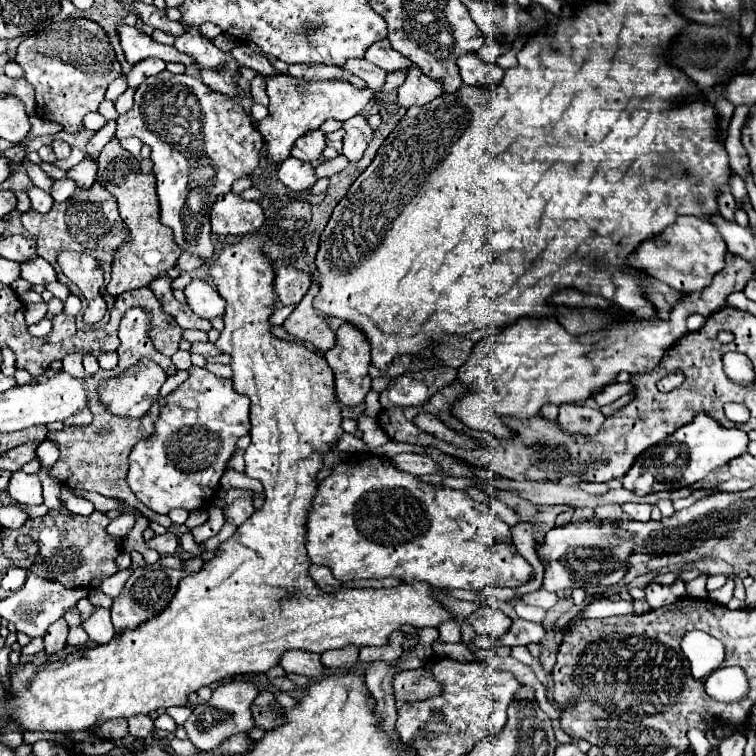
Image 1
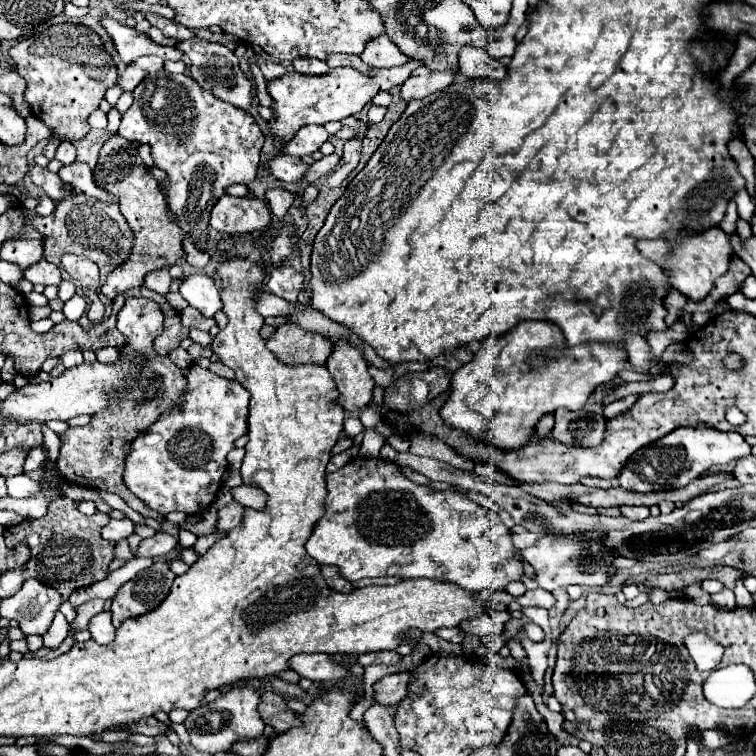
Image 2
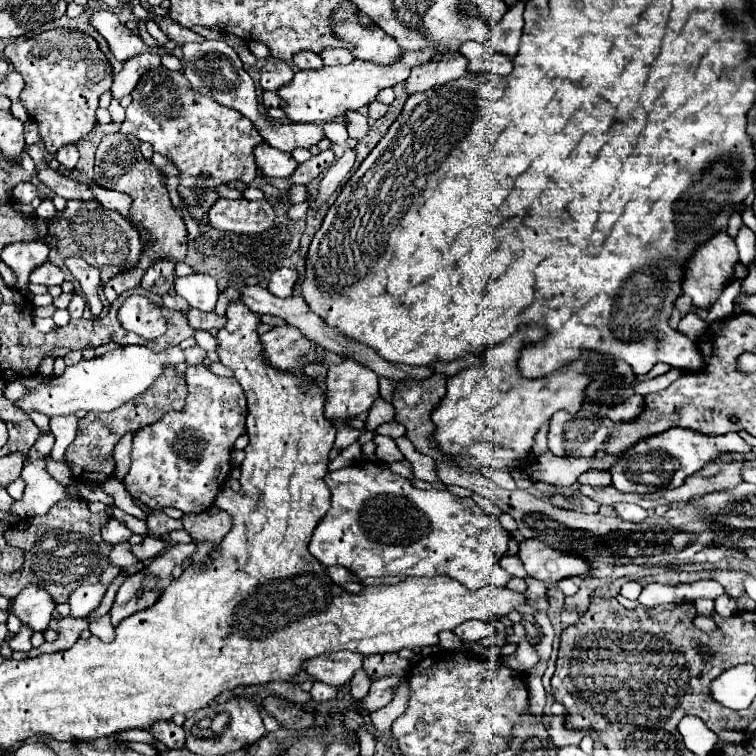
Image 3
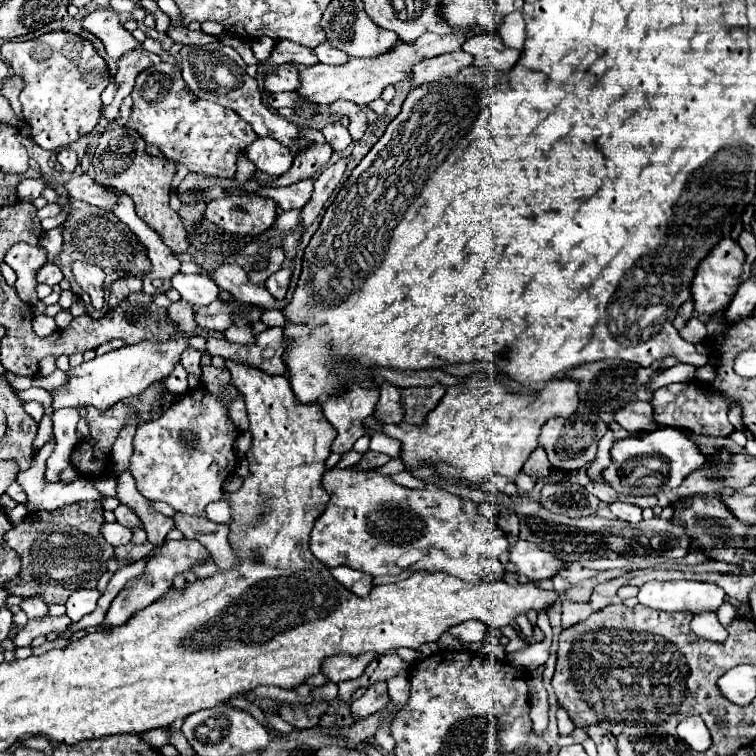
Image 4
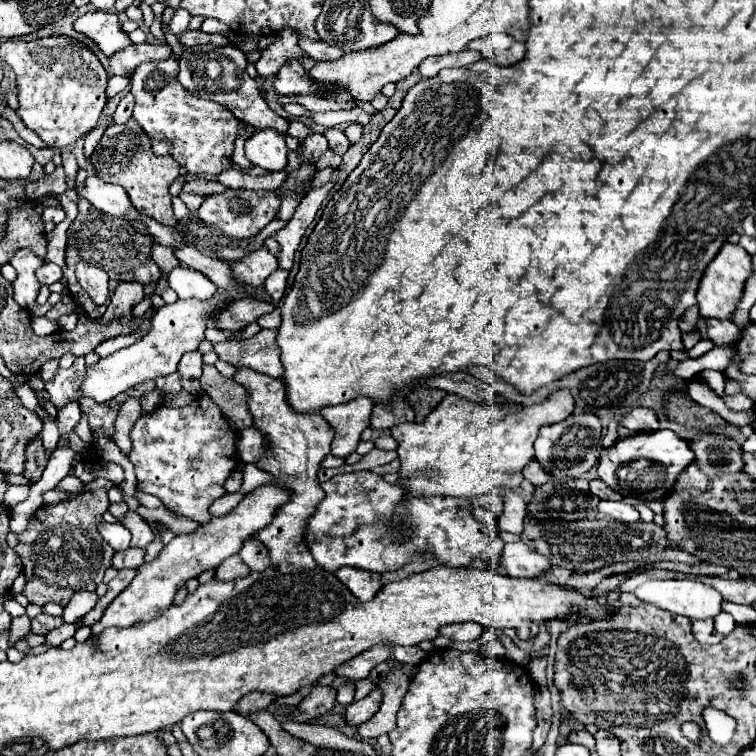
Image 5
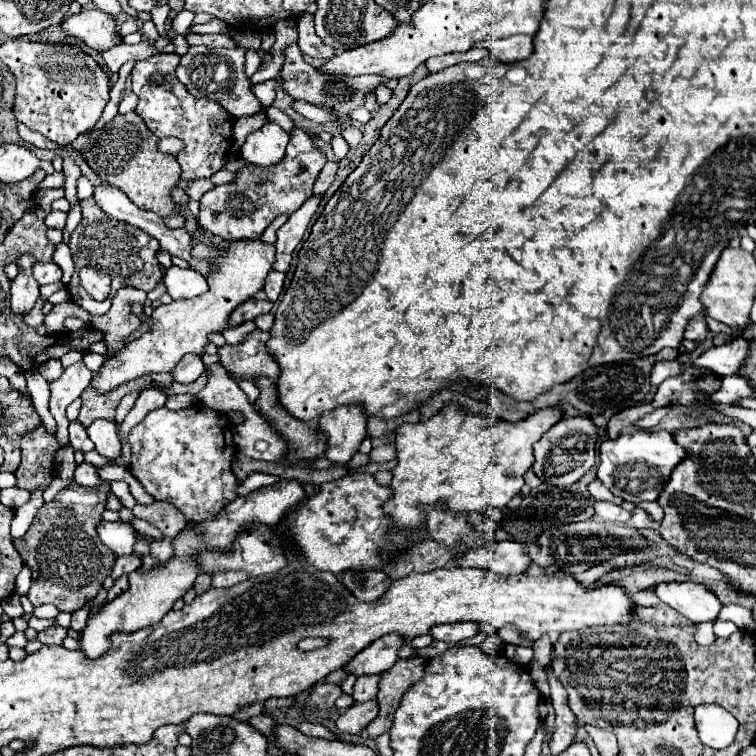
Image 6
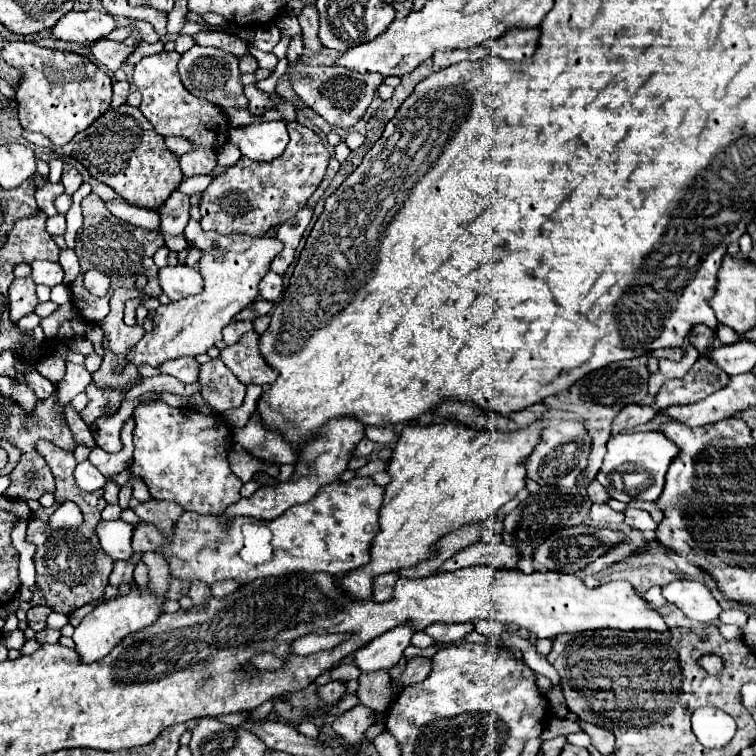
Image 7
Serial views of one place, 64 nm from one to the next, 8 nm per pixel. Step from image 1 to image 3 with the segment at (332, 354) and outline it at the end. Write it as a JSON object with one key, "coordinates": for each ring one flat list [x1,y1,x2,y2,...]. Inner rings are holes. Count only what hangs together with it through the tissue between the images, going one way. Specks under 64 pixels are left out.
{"coordinates":[[344,360,342,364,338,366,332,366,328,370,328,376,326,376,326,382,324,382,324,394,326,394,326,418,332,420,332,424,336,426,338,430,338,436,336,436,336,448,338,450,344,450,348,448,350,444,354,444,364,430,356,430,352,428,348,422,360,414,368,414,368,410,372,408,372,404,380,398,380,392,378,392,378,376,364,368,362,364,354,362,354,360]]}

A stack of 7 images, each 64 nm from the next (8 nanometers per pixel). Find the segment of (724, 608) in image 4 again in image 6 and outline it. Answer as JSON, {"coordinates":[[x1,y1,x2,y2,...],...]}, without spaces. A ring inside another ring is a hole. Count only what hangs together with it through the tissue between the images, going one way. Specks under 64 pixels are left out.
{"coordinates":[[720,620,714,622,714,634,716,634,716,636,728,638,728,636,732,636,734,632,736,632,736,626,734,626,732,622,720,622]]}

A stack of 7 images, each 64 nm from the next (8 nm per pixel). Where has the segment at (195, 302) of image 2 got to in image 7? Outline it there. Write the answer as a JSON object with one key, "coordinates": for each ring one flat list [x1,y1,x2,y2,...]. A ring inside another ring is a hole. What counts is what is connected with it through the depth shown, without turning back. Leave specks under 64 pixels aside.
{"coordinates":[[186,264,160,268,158,280,160,280,160,286,162,286,164,294,170,300,178,300,178,298,196,294,202,288,202,276,200,276,200,272,196,268,186,266]]}

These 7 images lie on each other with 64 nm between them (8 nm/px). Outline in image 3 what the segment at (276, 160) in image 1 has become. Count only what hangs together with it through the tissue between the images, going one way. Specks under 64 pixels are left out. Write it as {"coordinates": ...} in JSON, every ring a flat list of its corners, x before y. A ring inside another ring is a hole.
{"coordinates":[[430,44,422,50,402,52,400,60,388,66,380,66,366,60,354,60,352,64,346,66,322,66,316,70,298,70,292,78,292,84,288,84,288,88,282,88,278,94,280,98,286,100,284,110,292,122,326,122,344,114,346,110,358,110,362,106,368,106,370,102,374,102,380,90,404,82,414,66,432,60,436,52,440,50,434,44]]}

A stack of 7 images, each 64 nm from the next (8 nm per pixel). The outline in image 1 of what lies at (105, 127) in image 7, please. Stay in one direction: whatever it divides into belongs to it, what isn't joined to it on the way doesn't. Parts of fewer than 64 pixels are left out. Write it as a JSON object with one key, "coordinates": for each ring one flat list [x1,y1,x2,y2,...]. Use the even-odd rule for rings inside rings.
{"coordinates":[[112,138,98,156,96,182,100,182,118,200,120,216,130,230,130,238,116,250,116,260,112,264,112,274,110,282,106,284,106,292,118,296,126,290,148,286,156,276,162,276,172,266,176,266,176,260,182,254,182,250,174,242,172,228,166,228,160,222,160,200,156,194,156,178,152,174,140,172,138,158,124,150,116,138]]}

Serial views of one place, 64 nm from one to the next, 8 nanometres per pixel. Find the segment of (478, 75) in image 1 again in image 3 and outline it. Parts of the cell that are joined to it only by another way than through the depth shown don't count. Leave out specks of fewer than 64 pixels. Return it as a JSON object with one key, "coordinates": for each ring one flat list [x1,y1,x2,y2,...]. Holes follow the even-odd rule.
{"coordinates":[[468,40,460,46,460,52,468,56,468,70,472,72,492,72,498,76,506,76,512,72,512,56,500,54,490,48,490,42,474,42]]}

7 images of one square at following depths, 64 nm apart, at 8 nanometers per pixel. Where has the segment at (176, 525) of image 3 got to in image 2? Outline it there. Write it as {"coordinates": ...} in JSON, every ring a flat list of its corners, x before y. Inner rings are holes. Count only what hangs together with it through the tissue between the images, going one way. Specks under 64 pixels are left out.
{"coordinates":[[211,506,208,510,210,511,205,512,205,519,194,524,185,521,182,524,178,524,178,526,190,530,197,537,214,533,216,530,215,525,216,518,218,518,218,509]]}

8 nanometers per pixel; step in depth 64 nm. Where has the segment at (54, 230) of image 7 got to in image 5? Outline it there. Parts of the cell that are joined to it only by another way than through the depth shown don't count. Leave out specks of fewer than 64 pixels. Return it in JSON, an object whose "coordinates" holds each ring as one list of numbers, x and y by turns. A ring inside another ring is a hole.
{"coordinates":[[46,208,42,214,44,222,54,222,54,224,60,224,64,218,66,218,66,212,62,208]]}

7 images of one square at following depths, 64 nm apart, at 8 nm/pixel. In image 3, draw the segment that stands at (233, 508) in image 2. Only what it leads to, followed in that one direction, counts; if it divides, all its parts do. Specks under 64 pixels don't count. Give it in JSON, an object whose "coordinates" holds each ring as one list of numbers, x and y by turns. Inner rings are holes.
{"coordinates":[[200,512,200,514,184,514,182,526,192,536,194,542,210,542,212,550,218,550,232,526,232,520,226,512,220,512,216,516]]}

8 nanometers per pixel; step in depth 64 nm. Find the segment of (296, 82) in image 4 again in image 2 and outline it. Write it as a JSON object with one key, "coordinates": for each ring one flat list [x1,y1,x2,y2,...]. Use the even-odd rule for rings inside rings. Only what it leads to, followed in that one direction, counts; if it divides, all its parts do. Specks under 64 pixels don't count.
{"coordinates":[[266,62,266,64,262,66,262,74,264,74,264,78,266,78,268,82,272,82,272,80,284,76,284,74,286,74,286,68,284,68,282,64,276,64,276,62]]}

